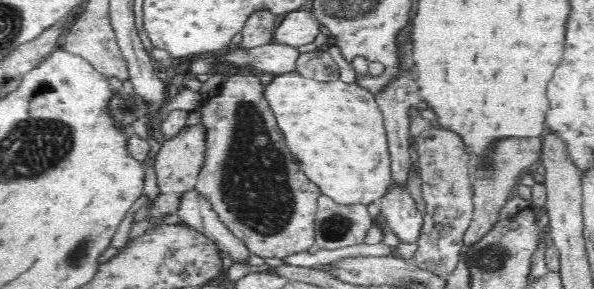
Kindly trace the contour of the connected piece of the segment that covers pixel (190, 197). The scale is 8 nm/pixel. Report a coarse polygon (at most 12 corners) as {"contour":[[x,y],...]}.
{"contour":[[194,190],[177,210],[188,226],[210,239],[234,263],[249,250],[218,220]]}

